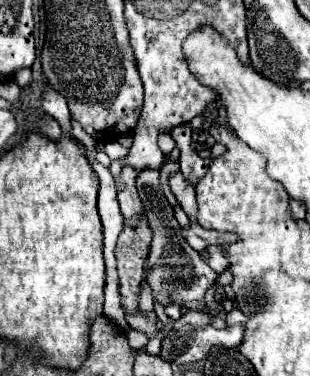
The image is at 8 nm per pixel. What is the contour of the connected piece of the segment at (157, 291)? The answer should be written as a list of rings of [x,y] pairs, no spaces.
[[[175,147],[168,155],[165,155],[162,165],[158,169],[146,169],[140,171],[136,179],[136,187],[140,193],[140,199],[146,207],[146,217],[152,229],[152,243],[150,243],[150,255],[148,255],[148,265],[150,271],[146,273],[146,283],[152,289],[152,297],[160,305],[170,305],[176,303],[184,307],[188,301],[202,301],[206,297],[206,291],[216,283],[218,273],[212,271],[212,267],[202,259],[202,255],[188,245],[184,235],[180,233],[180,225],[174,217],[174,209],[166,201],[162,189],[160,189],[160,169],[172,159],[178,161],[180,151]]]

